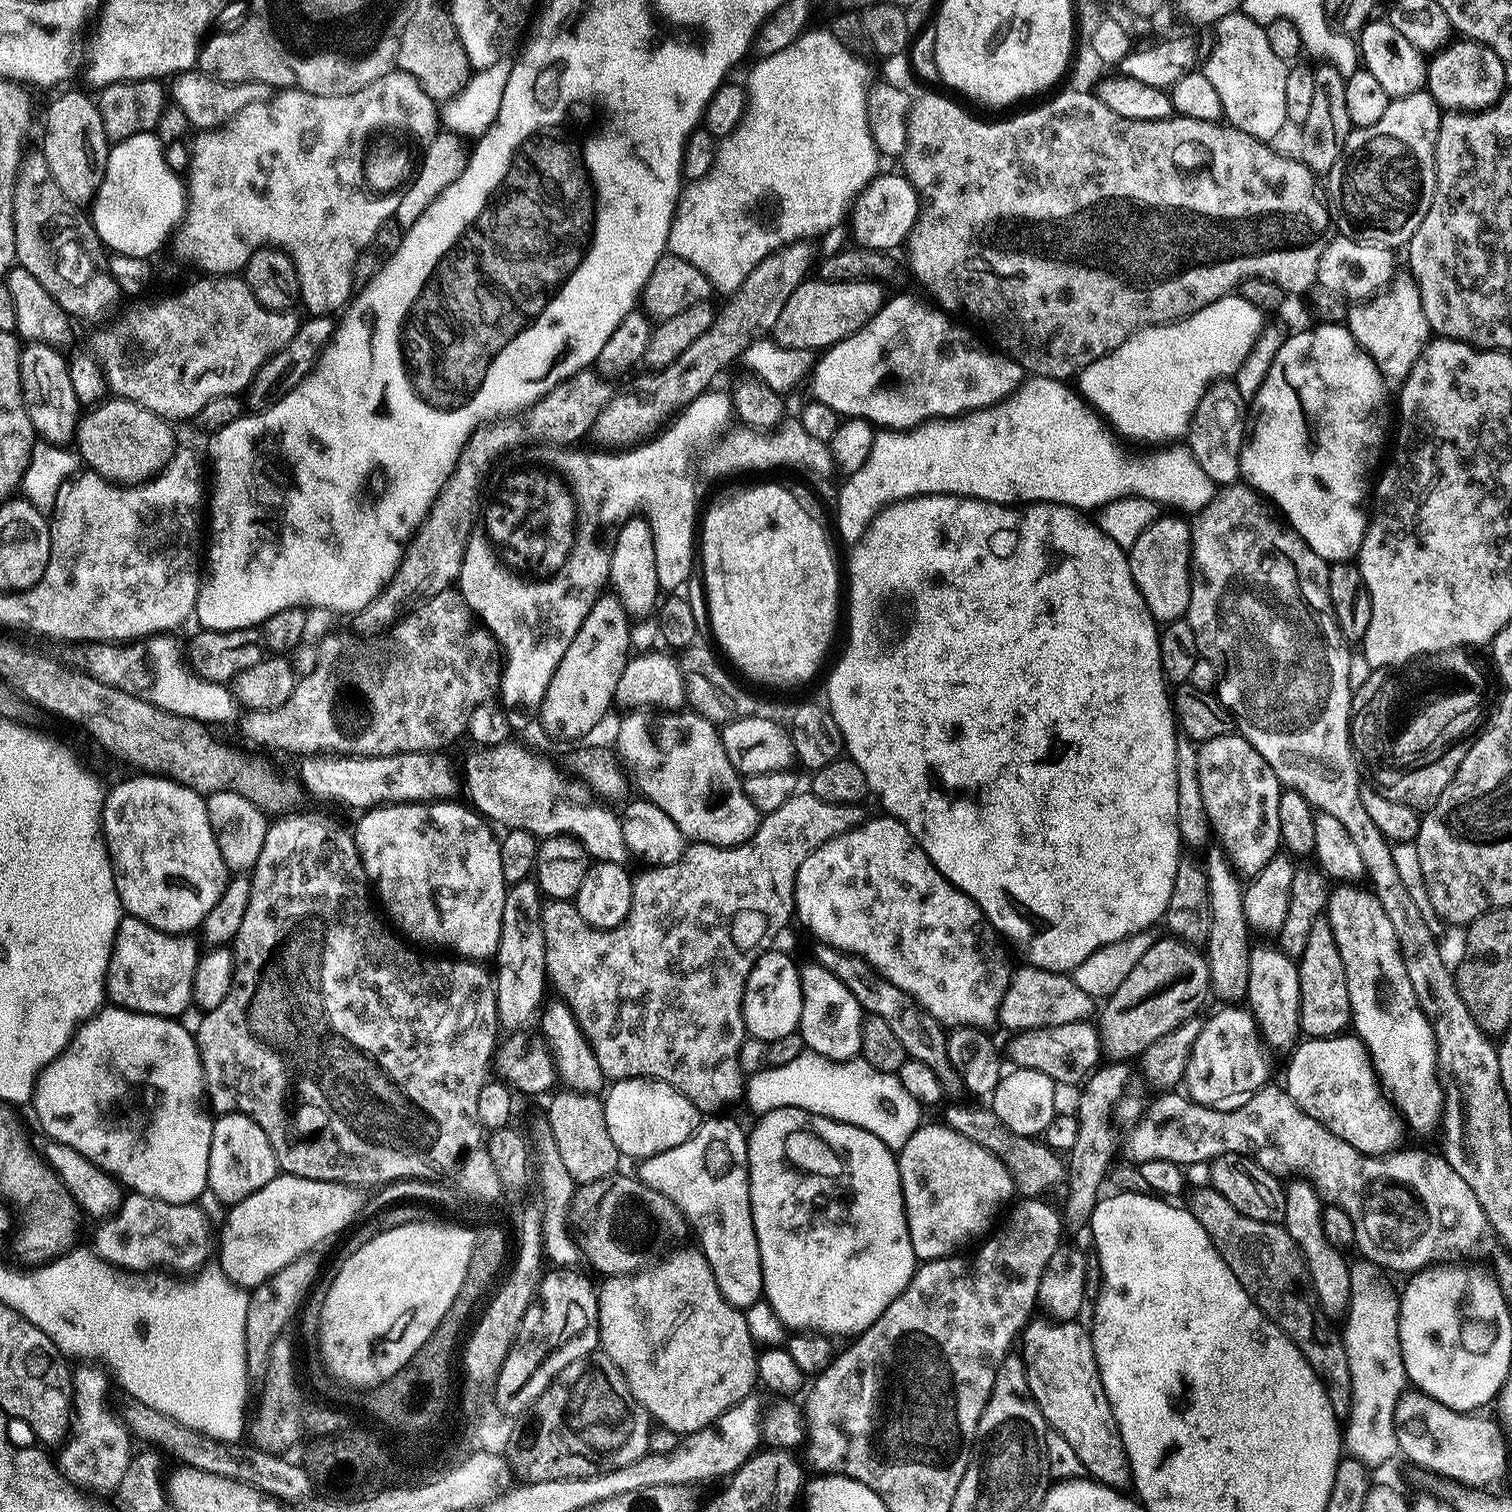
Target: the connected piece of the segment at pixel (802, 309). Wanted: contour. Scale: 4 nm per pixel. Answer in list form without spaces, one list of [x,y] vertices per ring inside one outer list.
[[[821,278],[800,280],[778,313],[774,341],[778,347],[800,351],[828,350],[842,342],[859,328],[864,328],[884,305],[886,293],[871,279],[832,281]]]

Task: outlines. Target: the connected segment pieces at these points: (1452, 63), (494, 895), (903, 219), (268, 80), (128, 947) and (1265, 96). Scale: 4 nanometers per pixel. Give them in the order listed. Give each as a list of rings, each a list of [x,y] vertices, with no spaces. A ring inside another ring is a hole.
[[[1467,38],[1457,39],[1427,61],[1426,90],[1441,109],[1452,114],[1475,114],[1487,110],[1504,95],[1504,64],[1492,48]]]
[[[403,802],[373,807],[371,810],[363,813],[365,816],[357,822],[356,828],[354,827],[356,850],[360,857],[360,863],[364,866],[367,883],[371,885],[375,895],[378,897],[379,907],[383,909],[385,913],[388,911],[389,914],[392,915],[393,921],[391,920],[391,923],[393,925],[396,923],[397,926],[395,925],[395,927],[399,929],[409,941],[417,940],[417,942],[412,941],[417,945],[433,944],[431,947],[436,950],[447,950],[446,948],[449,948],[449,950],[452,951],[449,953],[455,954],[457,957],[467,958],[473,962],[484,962],[487,961],[487,956],[492,958],[496,955],[496,947],[500,941],[500,931],[502,930],[504,899],[508,893],[508,888],[504,882],[504,875],[502,874],[500,841],[497,833],[492,833],[492,829],[494,829],[493,825],[489,823],[480,812],[468,806],[463,808],[460,804],[452,803],[454,802]]]
[[[897,174],[897,176],[876,176],[873,175],[856,197],[850,208],[850,220],[852,216],[852,236],[857,245],[863,249],[871,250],[892,250],[905,243],[910,236],[912,229],[917,227],[918,215],[916,211],[922,208],[921,201],[918,199],[918,193],[913,188],[907,176]]]
[[[244,18],[234,29],[209,38],[201,45],[197,56],[199,69],[213,75],[225,83],[255,83],[274,85],[275,89],[283,90],[294,86],[292,71],[278,56],[276,44],[268,35],[268,28],[260,20]]]
[[[121,915],[120,925],[112,943],[114,953],[108,961],[106,977],[106,996],[113,1005],[126,1006],[130,1012],[141,1012],[147,1016],[166,1016],[180,1018],[192,1004],[192,983],[196,973],[198,951],[193,937],[188,934],[159,932],[154,926],[137,916]]]
[[[1237,10],[1224,15],[1217,21],[1215,28],[1220,34],[1229,34],[1225,44],[1214,49],[1202,64],[1203,79],[1220,96],[1227,123],[1256,140],[1265,142],[1276,137],[1280,128],[1287,123],[1286,78],[1289,70],[1287,61],[1274,54],[1267,41],[1263,25],[1251,20],[1242,11]]]

